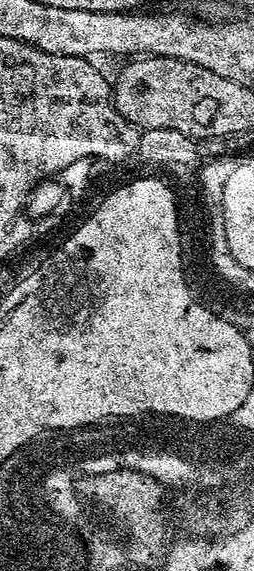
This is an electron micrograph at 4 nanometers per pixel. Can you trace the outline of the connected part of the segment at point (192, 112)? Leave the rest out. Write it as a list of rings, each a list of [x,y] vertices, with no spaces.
[[[148,55],[138,56],[121,74],[112,86],[113,104],[123,115],[123,119],[136,125],[138,129],[154,129],[155,127],[171,127],[176,124],[179,131],[194,137],[195,134],[203,130],[203,111],[207,103],[224,103],[230,100],[230,93],[234,90],[234,81],[227,77],[224,81],[201,82],[201,77],[209,77],[211,71],[207,71],[201,65],[196,65],[190,61],[180,61],[170,57],[150,57]]]

